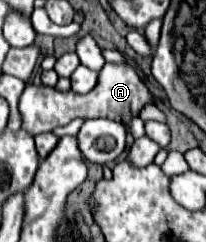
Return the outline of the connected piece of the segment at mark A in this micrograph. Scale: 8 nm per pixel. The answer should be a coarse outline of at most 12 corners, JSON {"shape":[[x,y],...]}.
{"shape":[[129,62],[105,64],[89,94],[31,84],[21,128],[37,136],[75,118],[127,124],[153,102]]}

